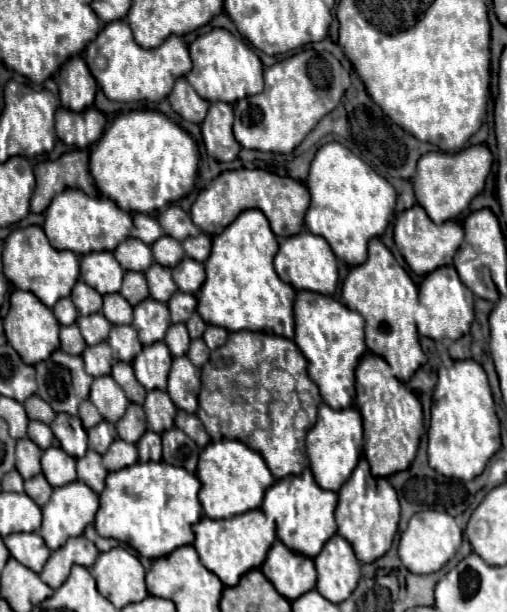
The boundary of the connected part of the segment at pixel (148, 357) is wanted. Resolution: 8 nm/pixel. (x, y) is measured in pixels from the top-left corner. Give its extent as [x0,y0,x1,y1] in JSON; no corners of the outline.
[133,342,171,390]

